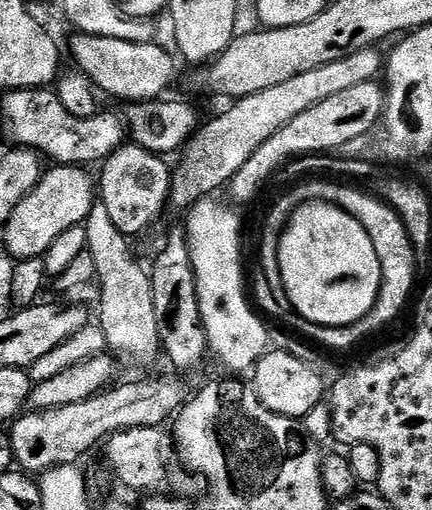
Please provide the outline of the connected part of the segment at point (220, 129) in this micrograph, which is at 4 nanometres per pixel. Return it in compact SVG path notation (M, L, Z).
M379 48L362 50L345 56L345 60L333 60L333 64L321 64L321 68L313 68L313 72L301 72L301 76L293 76L293 80L285 80L285 84L277 84L273 88L265 88L265 92L253 92L253 96L232 101L228 105L231 107L224 114L209 119L207 123L204 121L182 151L183 159L180 160L179 167L177 165L174 167L171 175L170 209L187 212L203 198L218 195L218 190L222 186L224 189L230 183L231 177L241 172L241 164L245 164L245 160L249 160L249 156L253 156L253 152L257 152L257 148L265 144L265 140L269 140L273 132L281 132L281 128L285 128L289 120L301 116L301 112L309 112L309 108L321 104L321 100L337 96L337 92L346 92L348 88L357 88L357 84L376 81L385 70L385 54L381 51Z

